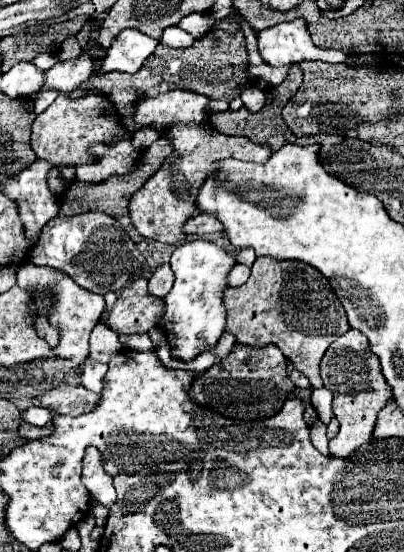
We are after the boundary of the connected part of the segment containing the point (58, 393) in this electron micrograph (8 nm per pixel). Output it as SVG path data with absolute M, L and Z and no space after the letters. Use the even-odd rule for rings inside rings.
M61 384L59 388L39 396L41 406L53 408L59 414L69 414L69 416L81 416L91 412L99 404L99 400L101 394L85 390L83 386L69 386L69 384Z

